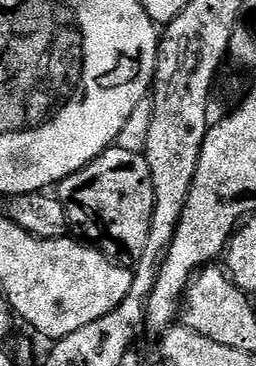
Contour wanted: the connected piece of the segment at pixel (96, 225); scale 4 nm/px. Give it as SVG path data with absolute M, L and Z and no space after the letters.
M114 144L82 170L57 183L55 197L63 204L70 227L78 235L86 234L81 236L102 250L112 262L136 264L139 256L143 256L155 206L151 168L147 168L144 153L127 152Z

